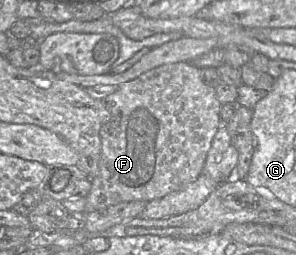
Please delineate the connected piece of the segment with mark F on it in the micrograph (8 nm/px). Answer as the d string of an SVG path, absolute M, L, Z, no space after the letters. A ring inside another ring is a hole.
M178 62L165 64L151 69L139 77L122 83L116 90L104 99L106 109L109 111L109 120L100 129L101 155L98 174L91 180L91 189L86 197L85 214L119 204L142 200L150 202L162 198L170 193L179 191L194 182L203 172L204 164L211 148L213 138L220 128L219 113L221 103L215 96L215 89L205 84L201 77L201 69L195 67L191 62Z

